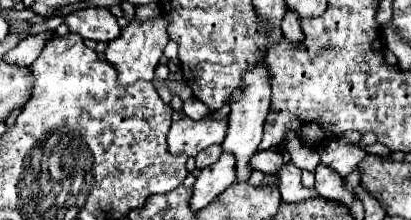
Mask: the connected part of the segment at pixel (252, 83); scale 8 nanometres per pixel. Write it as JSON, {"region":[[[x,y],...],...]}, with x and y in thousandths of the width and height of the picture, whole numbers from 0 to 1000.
{"region":[[[625,286],[625,305],[606,332],[596,332],[596,405],[591,414],[572,414],[567,459],[562,459],[562,514],[552,532],[552,614],[547,641],[538,650],[543,686],[557,686],[572,705],[577,723],[577,823],[601,823],[601,805],[611,795],[606,768],[606,723],[616,714],[616,695],[625,686],[625,659],[635,650],[640,623],[640,559],[655,523],[655,450],[659,450],[659,405],[650,377],[650,314],[645,286]]]}

